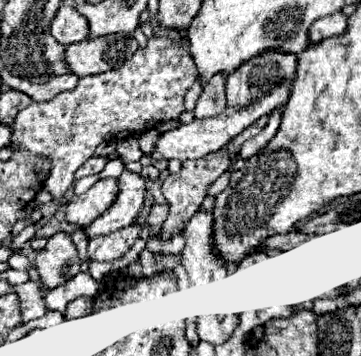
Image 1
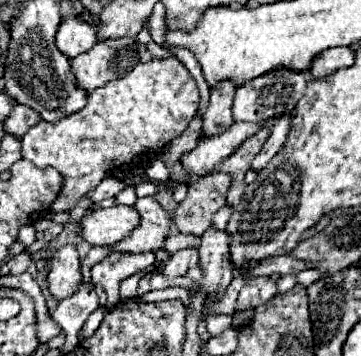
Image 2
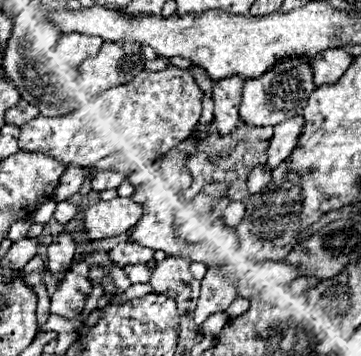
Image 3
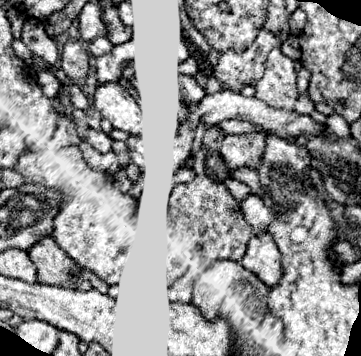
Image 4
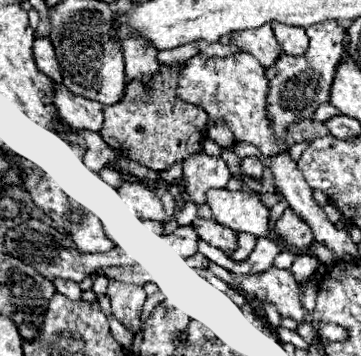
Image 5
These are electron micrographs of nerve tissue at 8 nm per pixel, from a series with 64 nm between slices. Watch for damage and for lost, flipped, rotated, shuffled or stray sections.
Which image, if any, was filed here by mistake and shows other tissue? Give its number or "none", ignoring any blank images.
none

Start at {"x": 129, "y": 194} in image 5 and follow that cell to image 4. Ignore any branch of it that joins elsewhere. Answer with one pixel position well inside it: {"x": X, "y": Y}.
{"x": 245, "y": 148}

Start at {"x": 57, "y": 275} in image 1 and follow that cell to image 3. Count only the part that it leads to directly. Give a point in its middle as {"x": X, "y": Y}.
{"x": 59, "y": 254}

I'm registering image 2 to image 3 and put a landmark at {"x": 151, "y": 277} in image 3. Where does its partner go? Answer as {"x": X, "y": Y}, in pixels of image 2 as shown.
{"x": 156, "y": 283}

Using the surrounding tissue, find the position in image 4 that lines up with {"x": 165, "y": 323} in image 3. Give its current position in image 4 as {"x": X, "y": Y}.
{"x": 247, "y": 31}

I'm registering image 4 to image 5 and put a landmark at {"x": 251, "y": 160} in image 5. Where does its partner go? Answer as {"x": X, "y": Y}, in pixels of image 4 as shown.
{"x": 99, "y": 151}

